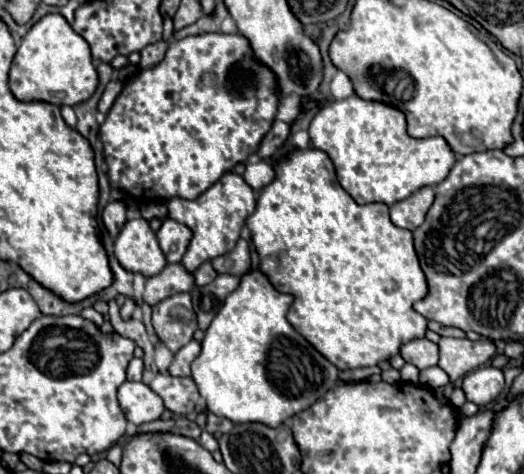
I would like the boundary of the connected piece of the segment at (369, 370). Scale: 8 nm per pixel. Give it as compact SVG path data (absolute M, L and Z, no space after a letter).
M378 366L359 368L355 370L341 371L339 380L342 382L361 381L365 380L371 375L380 375L382 370Z

